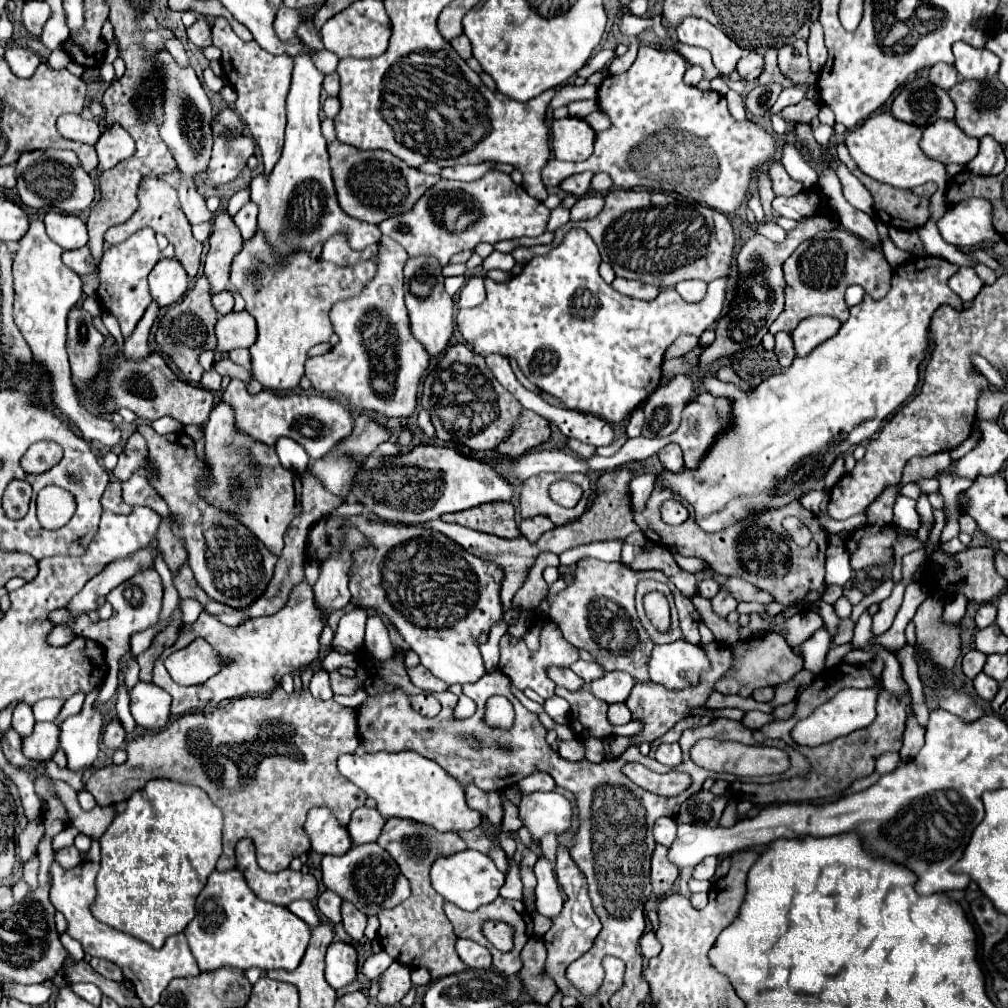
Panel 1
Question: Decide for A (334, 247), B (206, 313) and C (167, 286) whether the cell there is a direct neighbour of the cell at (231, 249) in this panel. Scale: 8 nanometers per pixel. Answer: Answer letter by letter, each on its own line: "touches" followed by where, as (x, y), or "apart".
A: apart
B: touches (209, 283)
C: apart

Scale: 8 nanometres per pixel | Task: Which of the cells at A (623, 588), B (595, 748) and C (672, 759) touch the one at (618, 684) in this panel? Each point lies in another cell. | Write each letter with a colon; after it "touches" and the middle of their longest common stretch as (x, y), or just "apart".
A: touches (622, 671)
B: apart
C: apart

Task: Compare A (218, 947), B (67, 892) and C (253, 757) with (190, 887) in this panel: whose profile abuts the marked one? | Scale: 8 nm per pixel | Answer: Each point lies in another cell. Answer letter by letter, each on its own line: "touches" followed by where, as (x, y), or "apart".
A: touches (195, 901)
B: touches (120, 930)
C: touches (205, 794)

